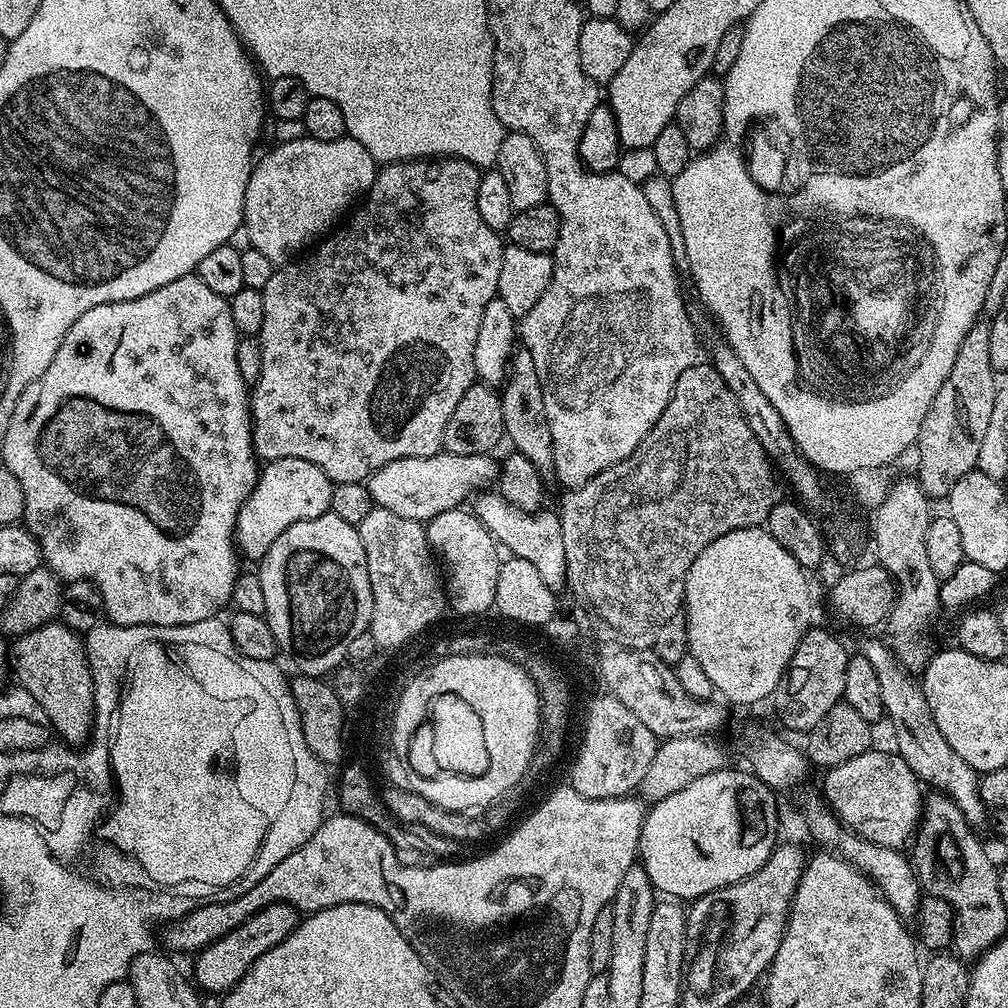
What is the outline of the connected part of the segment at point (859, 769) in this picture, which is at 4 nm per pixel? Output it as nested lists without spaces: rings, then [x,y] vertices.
[[[876,751],[863,752],[850,762],[842,762],[837,768],[827,769],[823,773],[823,799],[827,807],[840,817],[841,824],[845,828],[851,828],[857,836],[884,848],[900,850],[905,847],[904,843],[909,843],[918,827],[922,792],[916,788],[908,792],[908,784],[915,785],[917,779],[904,760],[894,758],[891,751]]]

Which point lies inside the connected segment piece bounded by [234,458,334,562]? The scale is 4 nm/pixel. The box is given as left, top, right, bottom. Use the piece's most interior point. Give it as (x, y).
(287, 490)

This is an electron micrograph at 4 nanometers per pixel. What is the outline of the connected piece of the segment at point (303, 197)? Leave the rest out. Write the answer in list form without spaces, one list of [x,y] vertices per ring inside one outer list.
[[[307,134],[301,137],[270,149],[261,160],[259,157],[246,186],[243,227],[250,234],[251,247],[270,258],[274,266],[289,263],[317,238],[331,233],[337,227],[336,219],[370,190],[378,171],[378,161],[362,142],[351,138],[322,142]]]

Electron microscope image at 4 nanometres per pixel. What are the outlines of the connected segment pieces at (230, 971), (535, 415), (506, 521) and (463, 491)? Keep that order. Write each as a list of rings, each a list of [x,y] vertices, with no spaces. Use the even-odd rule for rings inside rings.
[[[267,904],[265,908],[258,910],[258,914],[246,918],[242,926],[230,930],[230,934],[218,938],[218,942],[214,942],[195,957],[195,987],[204,994],[206,992],[217,992],[217,994],[229,992],[246,975],[255,960],[262,954],[266,954],[266,950],[278,946],[278,942],[285,940],[301,919],[301,913],[291,908],[289,904]]]
[[[523,348],[517,349],[509,361],[508,375],[500,390],[502,422],[506,440],[513,444],[515,455],[534,462],[541,476],[548,478],[553,475],[552,463],[554,450],[550,438],[550,418],[546,418],[546,402],[542,398],[541,382],[534,369],[534,360],[530,352]]]
[[[496,490],[477,495],[474,500],[474,511],[486,526],[486,530],[490,530],[497,545],[501,549],[509,548],[507,551],[511,555],[526,558],[526,562],[530,562],[530,566],[534,566],[538,574],[542,574],[542,582],[567,583],[566,546],[562,546],[562,526],[555,511],[520,512],[514,506],[510,506],[510,502],[506,502],[506,498],[502,498]]]
[[[445,450],[433,456],[398,458],[379,468],[366,483],[375,507],[390,510],[398,518],[427,522],[446,510],[467,505],[477,494],[491,489],[498,480],[498,464],[492,458],[488,454],[458,457]]]

